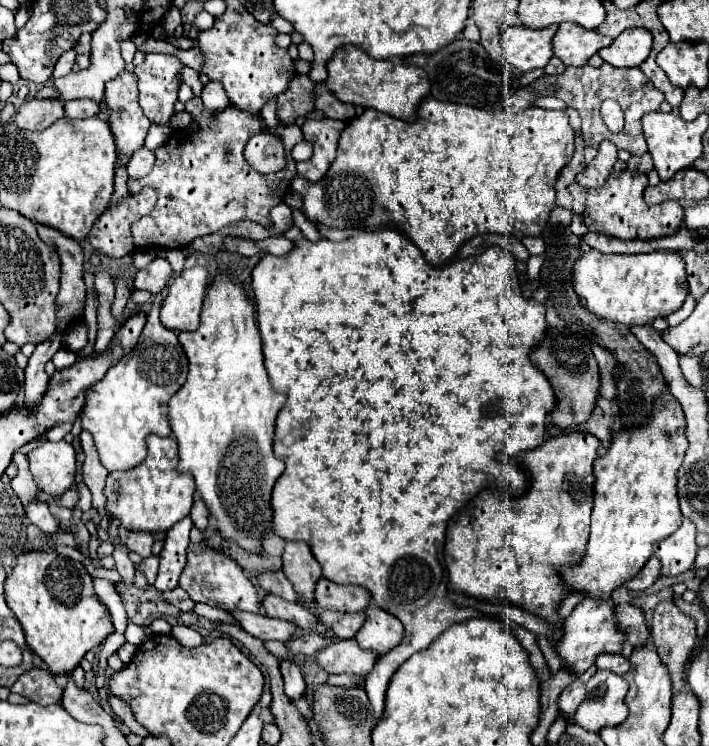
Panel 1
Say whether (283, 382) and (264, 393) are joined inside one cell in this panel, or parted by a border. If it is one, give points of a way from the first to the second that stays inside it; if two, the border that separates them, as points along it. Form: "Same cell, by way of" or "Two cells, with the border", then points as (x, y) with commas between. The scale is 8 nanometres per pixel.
Two cells, with the border (261, 333), (265, 367), (272, 386), (274, 390), (286, 394), (286, 403), (282, 406), (276, 418), (273, 447)

